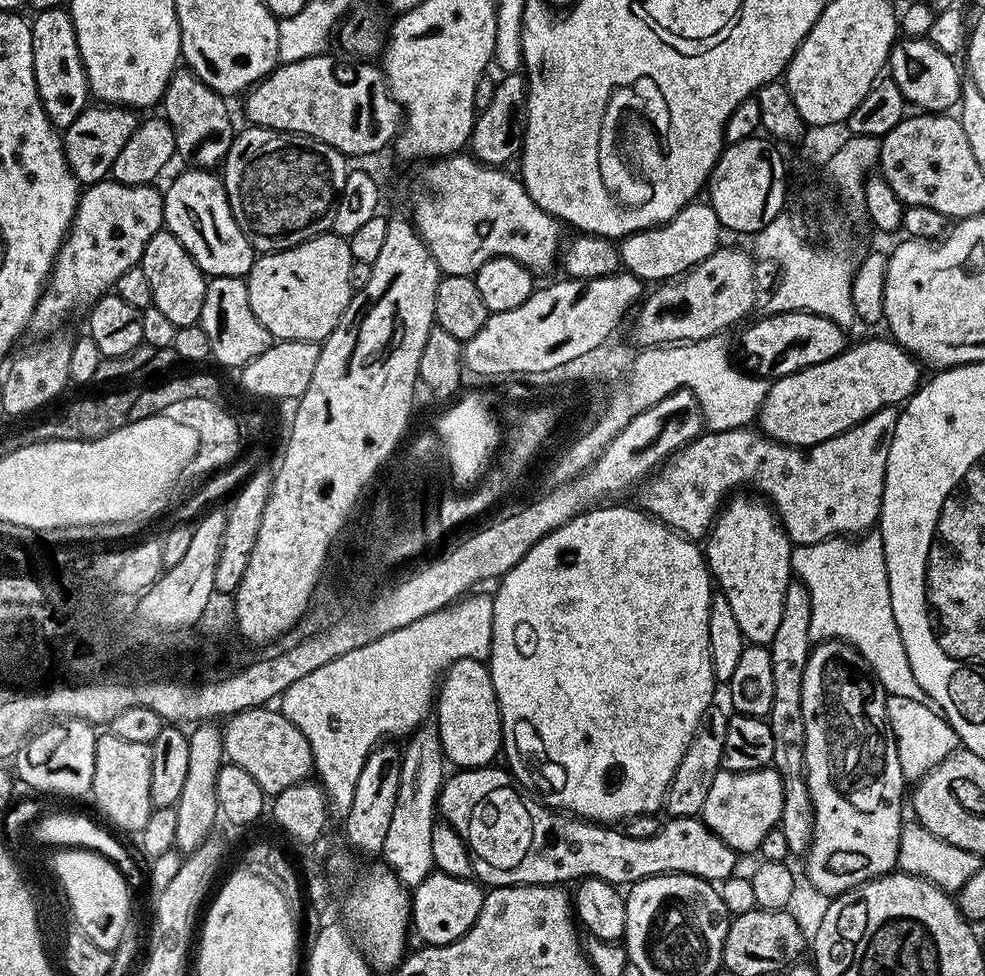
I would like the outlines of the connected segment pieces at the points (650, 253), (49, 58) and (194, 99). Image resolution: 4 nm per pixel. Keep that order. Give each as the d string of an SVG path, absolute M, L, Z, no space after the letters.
M693 202L664 224L657 224L655 228L646 228L643 232L635 232L633 236L623 237L618 244L620 263L627 271L645 282L671 281L714 254L722 244L720 235L722 229L718 214L714 214L711 204Z
M64 6L42 9L31 17L30 23L38 98L53 128L63 130L68 128L70 122L74 122L74 118L78 118L78 114L82 114L90 104L88 74L84 70L84 60L78 50L78 38L74 30L72 14Z
M179 69L172 76L161 100L164 118L174 130L176 153L191 167L212 170L219 167L229 152L236 126L233 126L225 97L212 91L187 69Z

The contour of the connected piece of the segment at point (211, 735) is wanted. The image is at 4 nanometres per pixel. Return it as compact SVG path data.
M200 722L188 734L190 746L189 769L186 772L185 785L179 802L175 805L177 810L177 825L175 834L175 847L178 852L187 854L201 847L209 839L211 828L215 820L219 819L217 806L217 774L220 773L224 760L224 742L221 729L212 725L212 722Z

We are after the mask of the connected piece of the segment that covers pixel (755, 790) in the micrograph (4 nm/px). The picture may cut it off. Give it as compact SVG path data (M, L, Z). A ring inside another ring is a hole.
M769 766L753 772L720 771L714 778L710 794L706 794L706 808L702 819L708 829L718 834L737 852L755 853L762 838L777 827L782 810L782 778Z

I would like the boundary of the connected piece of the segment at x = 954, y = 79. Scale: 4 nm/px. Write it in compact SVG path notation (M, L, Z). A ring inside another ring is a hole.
M897 39L888 52L887 71L890 78L902 90L905 101L912 104L913 109L924 114L944 114L955 109L961 103L962 72L956 69L954 61L948 57L949 53L931 39L909 40ZM892 71L892 72L891 72Z

